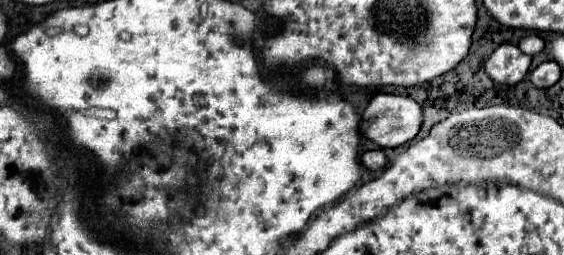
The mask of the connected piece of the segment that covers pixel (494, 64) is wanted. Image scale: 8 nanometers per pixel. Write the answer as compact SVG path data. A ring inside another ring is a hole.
M500 45L486 61L486 73L502 85L516 85L530 69L530 55L524 55L516 45Z

